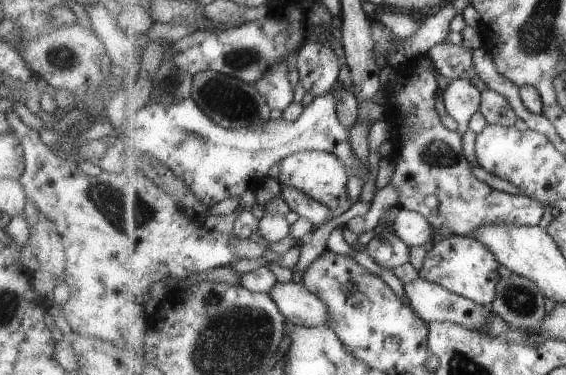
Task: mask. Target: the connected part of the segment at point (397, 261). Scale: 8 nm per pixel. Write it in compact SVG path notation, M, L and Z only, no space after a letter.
M385 229L376 235L367 249L375 262L391 270L412 262L413 248L391 230Z

